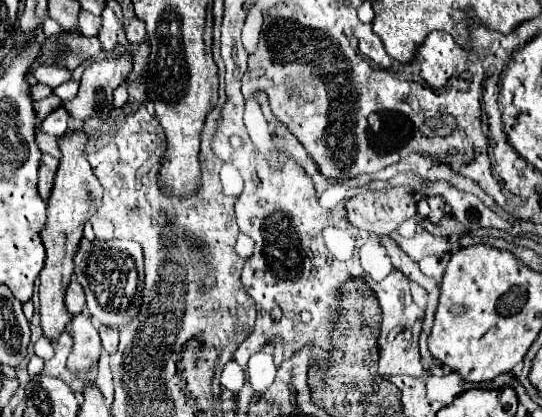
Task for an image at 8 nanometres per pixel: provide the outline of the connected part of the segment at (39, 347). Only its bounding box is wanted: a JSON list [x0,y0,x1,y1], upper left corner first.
[34,335,54,361]

